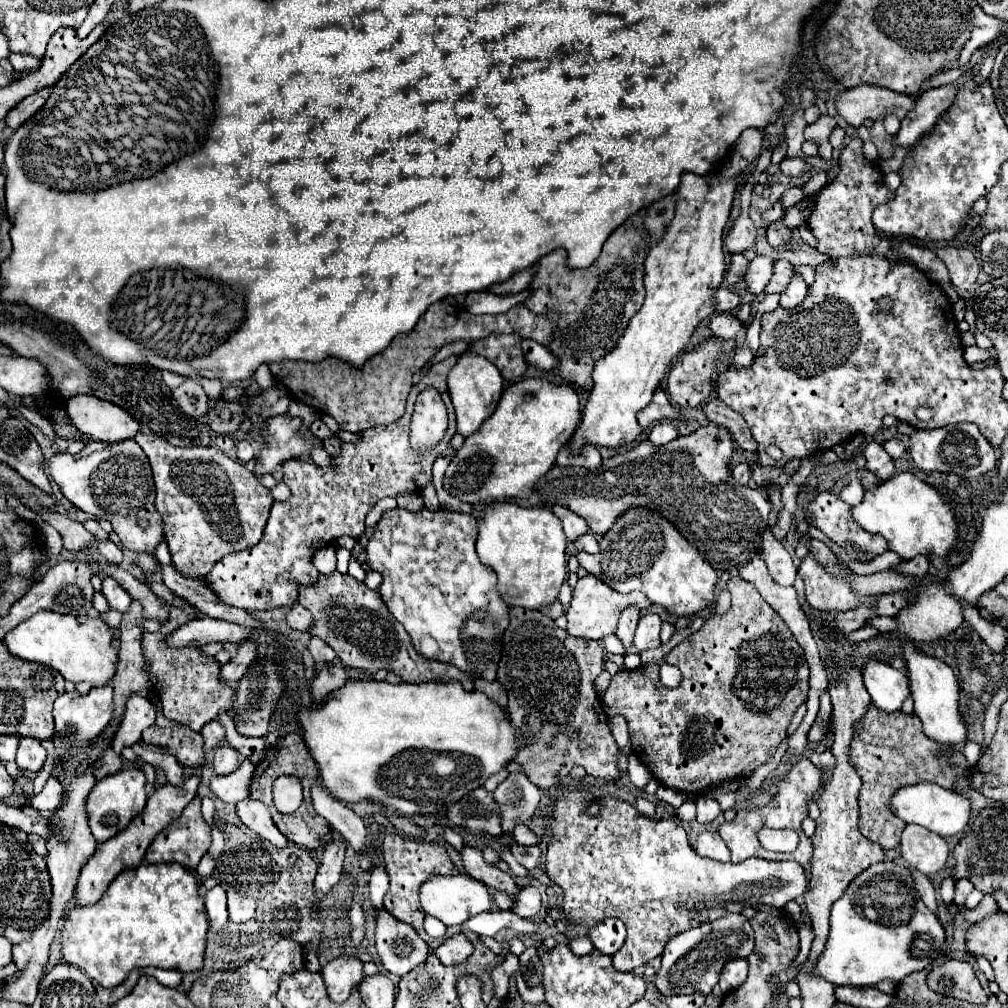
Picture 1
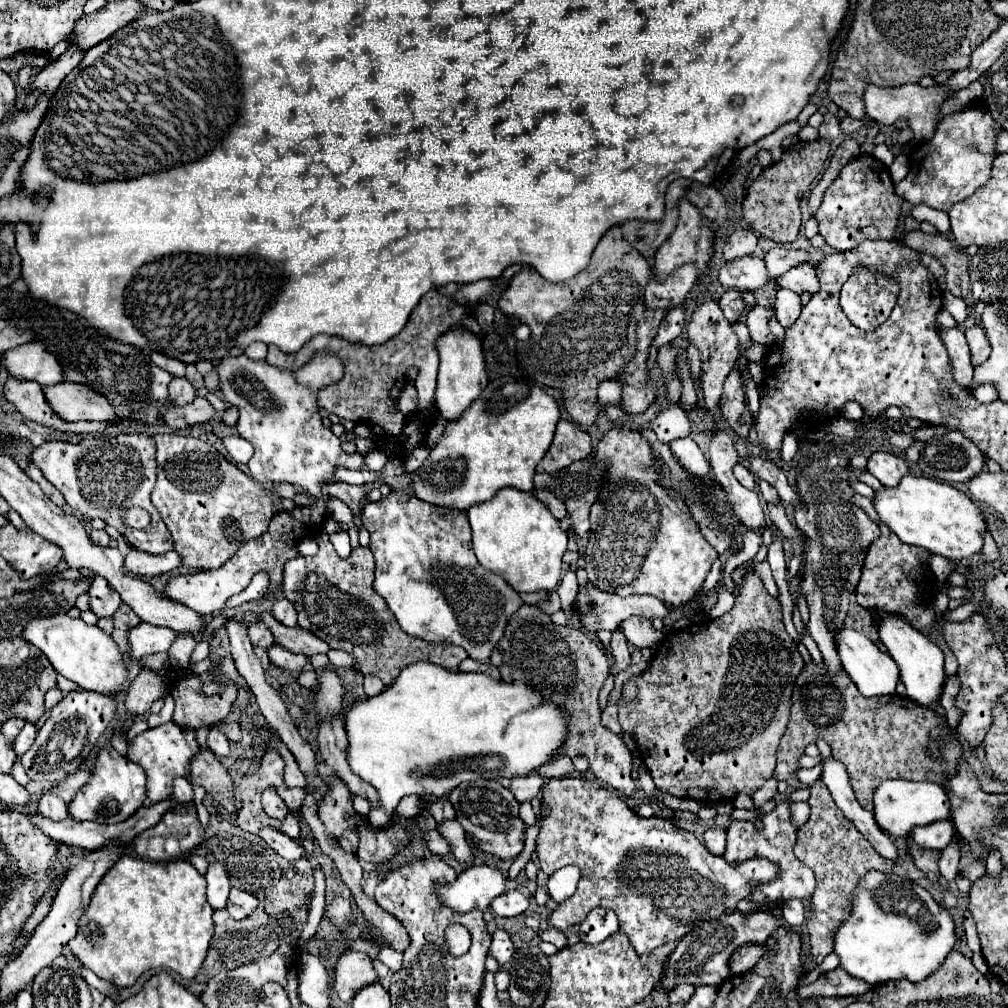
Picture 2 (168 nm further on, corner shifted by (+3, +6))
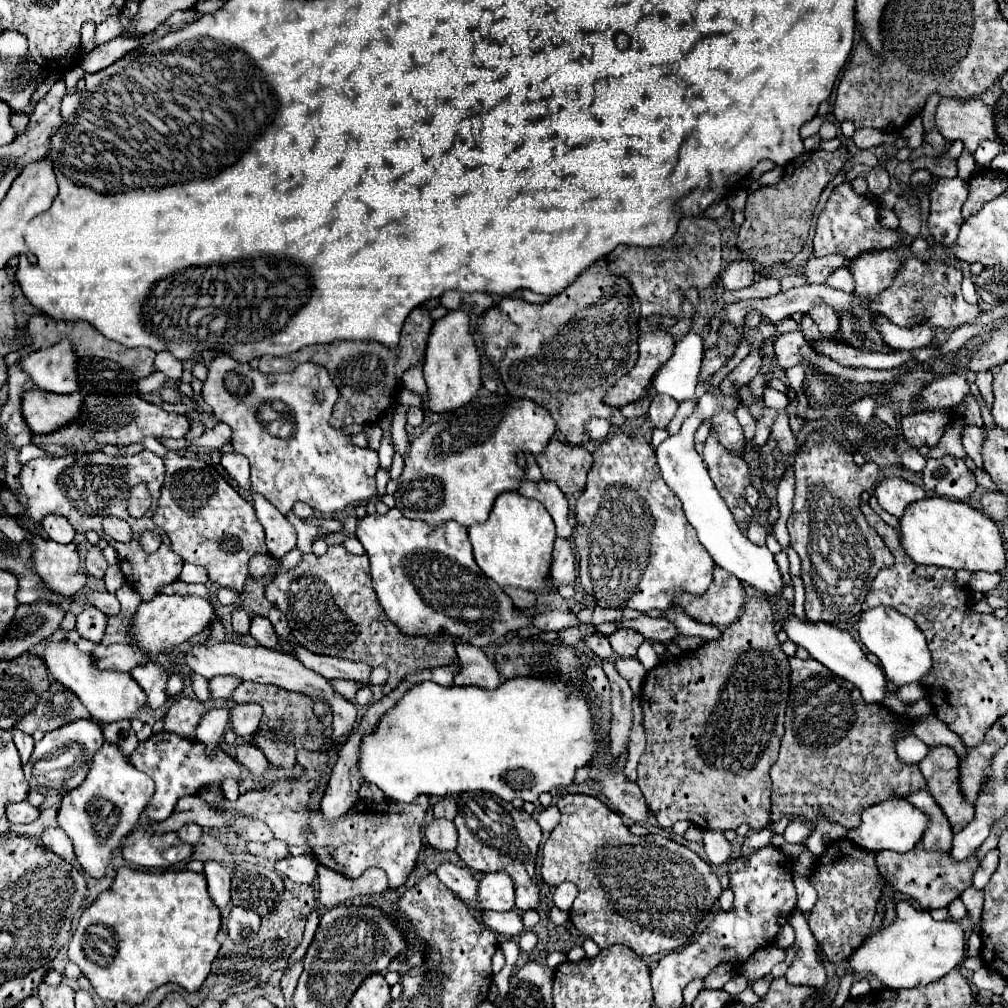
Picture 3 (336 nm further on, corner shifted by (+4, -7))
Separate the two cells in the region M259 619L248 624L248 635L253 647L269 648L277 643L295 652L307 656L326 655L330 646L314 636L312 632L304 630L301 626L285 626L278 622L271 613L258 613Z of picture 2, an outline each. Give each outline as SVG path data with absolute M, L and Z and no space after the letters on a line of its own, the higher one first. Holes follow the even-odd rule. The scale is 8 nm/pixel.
M262 612L258 615L259 619L265 622L266 627L270 628L275 643L291 650L291 652L302 654L307 658L326 655L329 652L330 646L327 643L314 636L312 632L304 630L301 626L285 626L278 622L271 613Z
M258 619L256 622L248 624L248 635L253 647L269 648L270 645L275 643L273 633L269 627L266 627L265 622L262 619Z

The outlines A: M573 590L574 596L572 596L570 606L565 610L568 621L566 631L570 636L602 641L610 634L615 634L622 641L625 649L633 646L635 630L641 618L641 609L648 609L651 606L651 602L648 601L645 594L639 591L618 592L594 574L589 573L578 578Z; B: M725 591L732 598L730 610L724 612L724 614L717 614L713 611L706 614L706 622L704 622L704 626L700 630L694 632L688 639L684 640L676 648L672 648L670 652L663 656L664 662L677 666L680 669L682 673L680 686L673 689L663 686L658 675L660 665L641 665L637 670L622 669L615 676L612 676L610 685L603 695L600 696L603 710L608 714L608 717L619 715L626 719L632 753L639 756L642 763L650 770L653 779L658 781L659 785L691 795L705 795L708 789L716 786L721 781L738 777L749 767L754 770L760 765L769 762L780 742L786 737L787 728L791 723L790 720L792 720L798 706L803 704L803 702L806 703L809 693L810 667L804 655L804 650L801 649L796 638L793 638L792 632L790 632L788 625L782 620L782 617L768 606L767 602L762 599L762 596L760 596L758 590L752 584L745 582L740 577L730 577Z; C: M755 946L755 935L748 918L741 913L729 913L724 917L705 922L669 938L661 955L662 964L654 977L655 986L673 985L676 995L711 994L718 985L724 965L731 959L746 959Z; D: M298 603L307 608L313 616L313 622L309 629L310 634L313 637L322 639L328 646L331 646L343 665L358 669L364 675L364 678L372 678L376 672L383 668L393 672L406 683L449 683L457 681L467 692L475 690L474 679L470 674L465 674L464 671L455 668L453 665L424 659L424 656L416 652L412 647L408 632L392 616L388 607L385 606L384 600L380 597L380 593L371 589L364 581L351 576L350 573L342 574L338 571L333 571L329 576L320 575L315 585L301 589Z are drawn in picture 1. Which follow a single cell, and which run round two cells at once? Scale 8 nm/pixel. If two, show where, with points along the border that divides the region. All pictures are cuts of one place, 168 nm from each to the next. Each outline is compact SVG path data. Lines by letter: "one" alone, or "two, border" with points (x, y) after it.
A: two, border (641, 608), (636, 604), (628, 605), (618, 616), (615, 633)
B: one
C: one
D: one

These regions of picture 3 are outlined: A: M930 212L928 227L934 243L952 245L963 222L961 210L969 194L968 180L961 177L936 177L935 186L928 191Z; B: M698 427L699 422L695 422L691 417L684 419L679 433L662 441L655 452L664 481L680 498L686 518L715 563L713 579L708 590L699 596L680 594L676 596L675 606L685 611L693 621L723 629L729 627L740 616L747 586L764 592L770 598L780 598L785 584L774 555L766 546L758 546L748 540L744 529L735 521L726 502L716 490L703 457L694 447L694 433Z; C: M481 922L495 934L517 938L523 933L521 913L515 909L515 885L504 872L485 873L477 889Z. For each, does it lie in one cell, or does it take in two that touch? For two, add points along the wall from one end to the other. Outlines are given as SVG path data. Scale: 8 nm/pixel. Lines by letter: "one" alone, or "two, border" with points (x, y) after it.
A: one
B: two, border (715, 566), (724, 568), (746, 586)
C: two, border (514, 910), (498, 911), (484, 909), (482, 911)

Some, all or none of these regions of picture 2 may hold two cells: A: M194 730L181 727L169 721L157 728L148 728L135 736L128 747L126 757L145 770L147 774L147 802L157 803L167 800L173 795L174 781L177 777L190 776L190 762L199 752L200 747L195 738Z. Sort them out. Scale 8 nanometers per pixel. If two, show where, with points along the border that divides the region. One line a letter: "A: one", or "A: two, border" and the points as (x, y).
A: one

